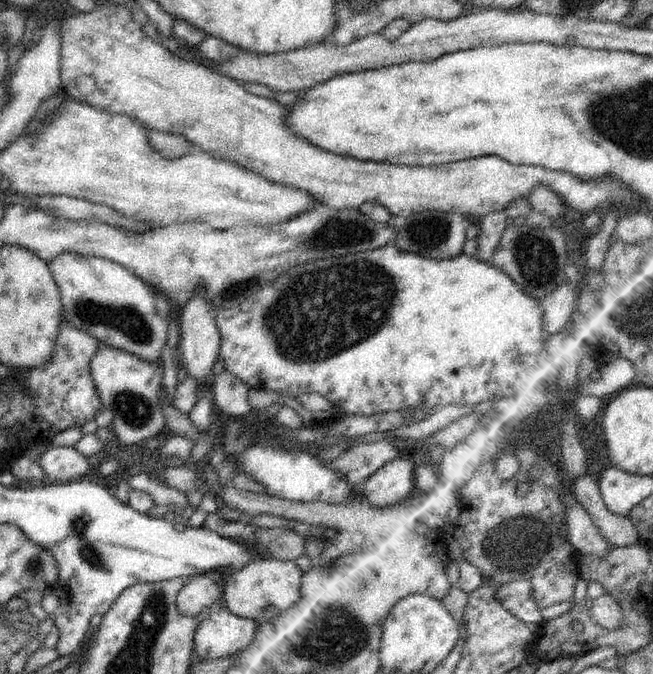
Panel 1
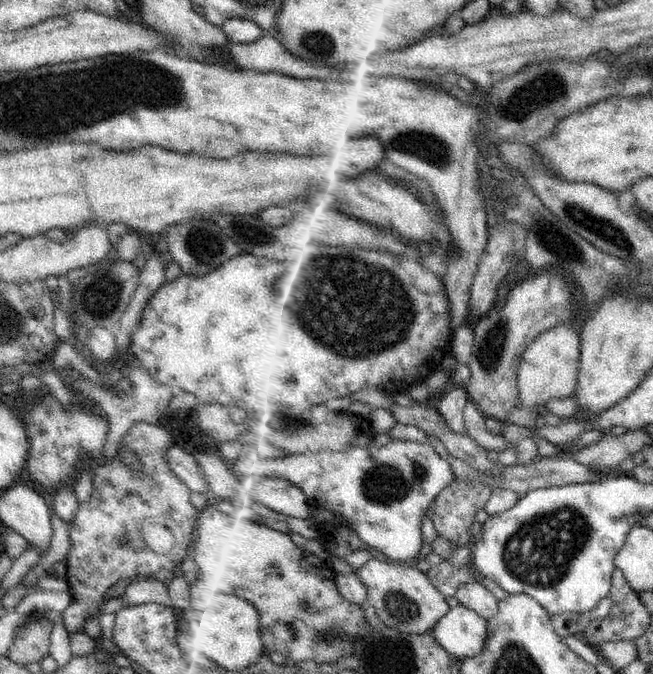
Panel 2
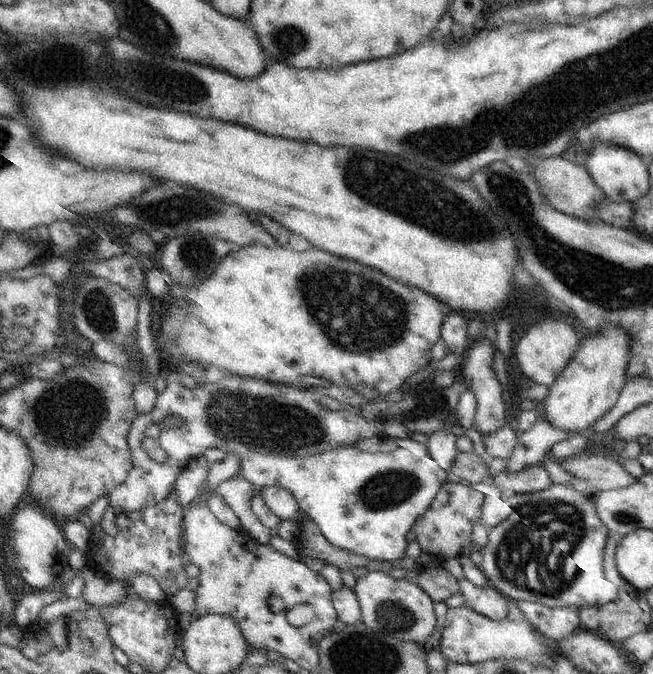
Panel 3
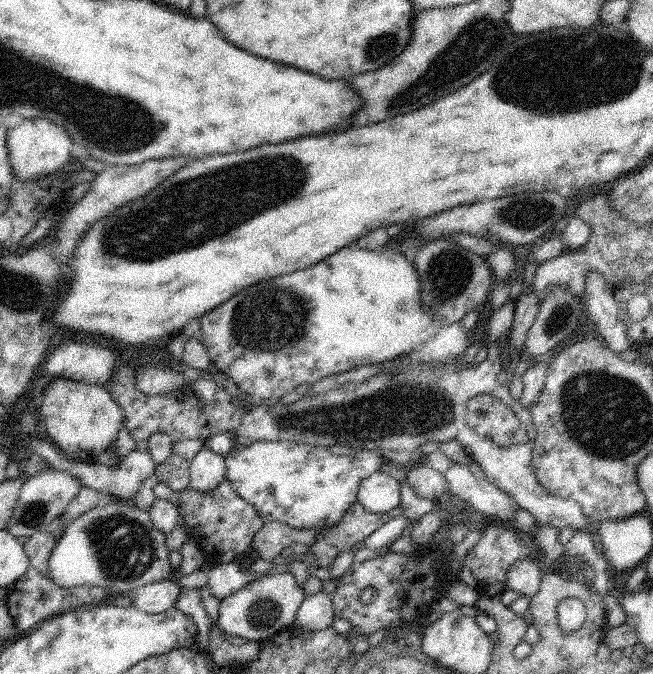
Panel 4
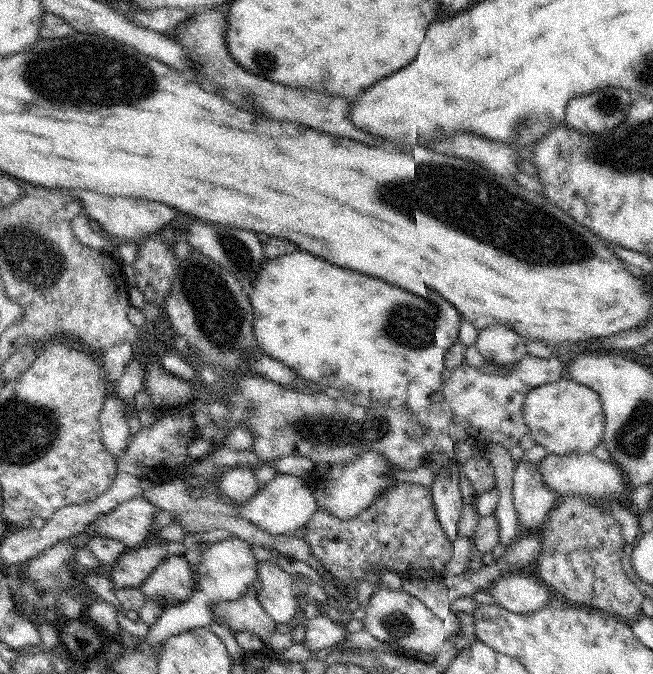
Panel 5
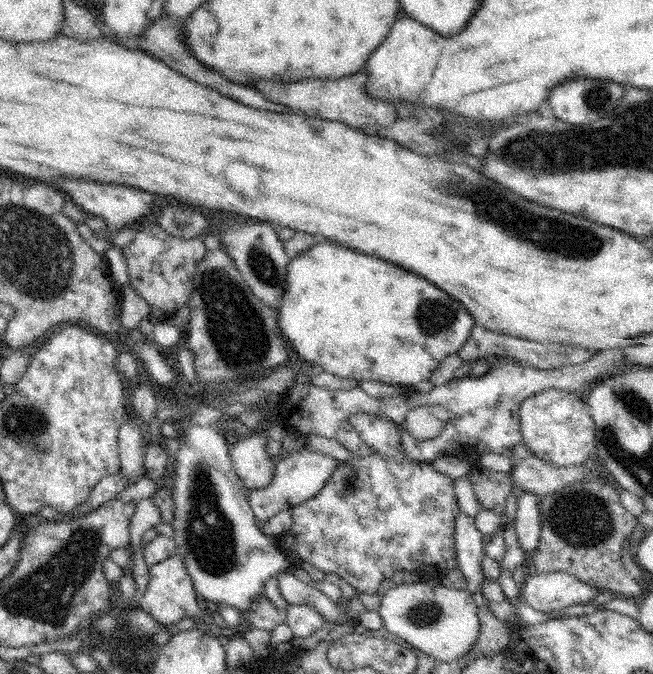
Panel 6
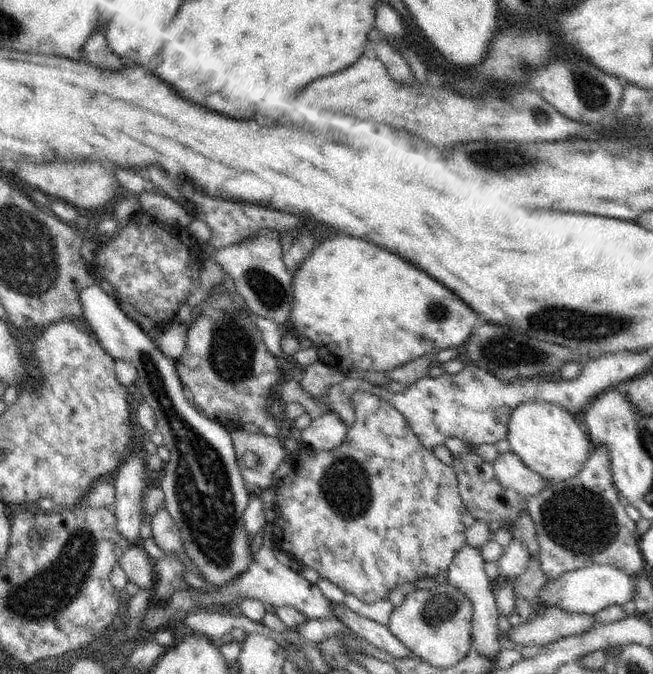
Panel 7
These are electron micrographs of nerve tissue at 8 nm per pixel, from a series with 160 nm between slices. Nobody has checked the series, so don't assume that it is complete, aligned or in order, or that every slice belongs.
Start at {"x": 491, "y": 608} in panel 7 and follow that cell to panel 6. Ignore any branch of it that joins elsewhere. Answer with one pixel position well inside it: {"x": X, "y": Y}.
{"x": 470, "y": 548}

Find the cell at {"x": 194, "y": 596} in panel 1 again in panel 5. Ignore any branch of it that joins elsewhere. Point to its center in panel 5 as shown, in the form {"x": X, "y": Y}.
{"x": 523, "y": 594}

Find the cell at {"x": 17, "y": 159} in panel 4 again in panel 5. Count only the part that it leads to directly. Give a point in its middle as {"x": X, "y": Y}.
{"x": 602, "y": 112}

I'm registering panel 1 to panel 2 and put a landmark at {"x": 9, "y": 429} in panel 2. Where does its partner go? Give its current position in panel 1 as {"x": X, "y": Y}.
{"x": 632, "y": 427}

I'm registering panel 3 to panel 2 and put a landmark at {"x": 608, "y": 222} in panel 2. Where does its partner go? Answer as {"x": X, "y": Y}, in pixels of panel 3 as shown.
{"x": 598, "y": 221}

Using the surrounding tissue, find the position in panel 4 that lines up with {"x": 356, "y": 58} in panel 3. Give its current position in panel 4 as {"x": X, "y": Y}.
{"x": 289, "y": 63}

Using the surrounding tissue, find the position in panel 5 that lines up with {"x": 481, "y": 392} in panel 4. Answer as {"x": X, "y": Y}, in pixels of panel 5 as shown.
{"x": 169, "y": 404}

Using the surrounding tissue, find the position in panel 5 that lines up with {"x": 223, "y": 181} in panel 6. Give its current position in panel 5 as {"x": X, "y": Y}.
{"x": 228, "y": 188}

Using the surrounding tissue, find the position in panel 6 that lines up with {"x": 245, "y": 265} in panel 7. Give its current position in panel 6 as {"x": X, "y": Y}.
{"x": 254, "y": 268}

